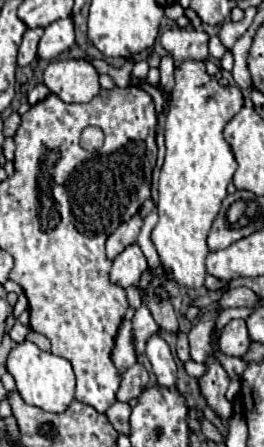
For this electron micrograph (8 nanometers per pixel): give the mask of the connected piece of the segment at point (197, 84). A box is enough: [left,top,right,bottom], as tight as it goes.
[152,60,244,288]

